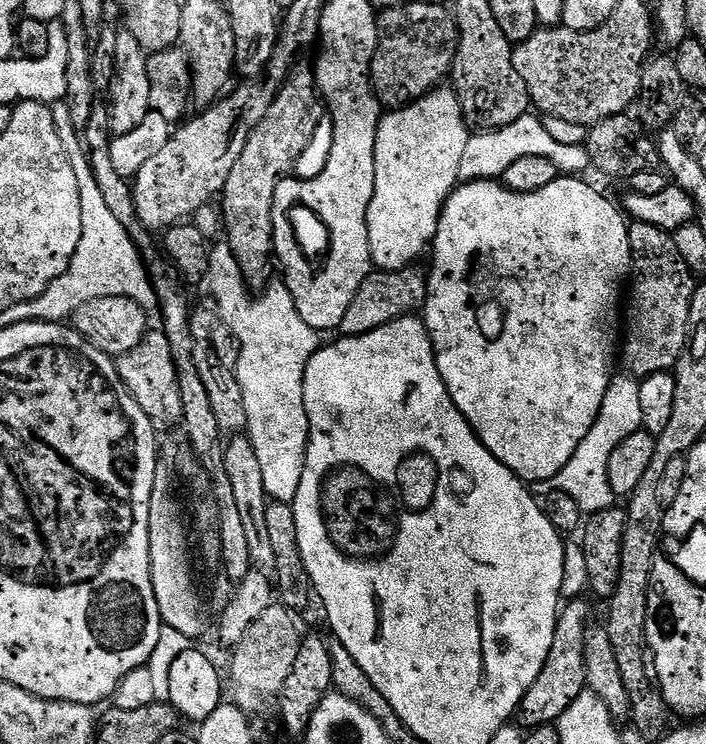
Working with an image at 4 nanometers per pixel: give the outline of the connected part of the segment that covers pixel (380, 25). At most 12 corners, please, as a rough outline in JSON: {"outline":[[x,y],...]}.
{"outline":[[393,3],[376,18],[372,92],[385,109],[452,71],[456,17]]}

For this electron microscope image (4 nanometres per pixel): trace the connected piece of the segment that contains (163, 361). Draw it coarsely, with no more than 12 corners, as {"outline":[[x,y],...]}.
{"outline":[[162,330],[116,360],[121,384],[154,422],[184,419]]}

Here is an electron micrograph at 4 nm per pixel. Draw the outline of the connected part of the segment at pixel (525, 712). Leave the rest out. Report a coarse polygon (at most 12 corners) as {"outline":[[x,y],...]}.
{"outline":[[588,604],[556,618],[554,646],[519,719],[552,726],[586,691]]}

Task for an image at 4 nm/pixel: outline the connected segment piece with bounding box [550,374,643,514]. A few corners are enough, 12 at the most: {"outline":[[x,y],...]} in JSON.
{"outline":[[613,375],[574,458],[550,482],[581,513],[613,507],[610,454],[643,429],[641,381]]}

